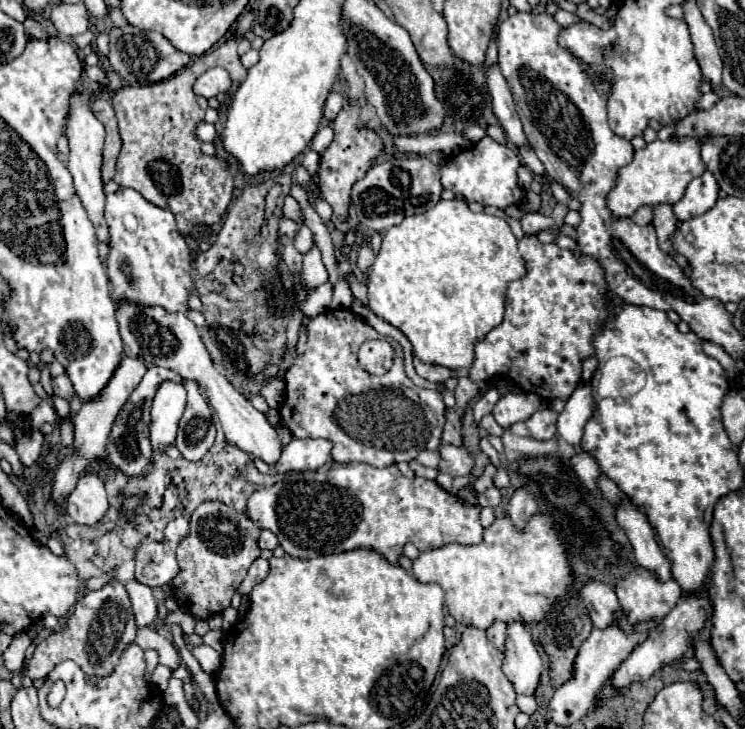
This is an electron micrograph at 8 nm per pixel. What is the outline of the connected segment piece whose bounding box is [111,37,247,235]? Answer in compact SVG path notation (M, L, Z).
M231 37L221 47L215 47L201 55L193 65L183 67L165 81L121 87L111 93L111 103L119 119L119 133L123 139L121 153L117 157L115 183L139 191L147 201L173 211L177 229L181 235L189 235L195 225L211 227L221 221L227 205L233 198L233 175L227 161L201 153L201 141L197 139L197 125L205 115L205 97L193 93L195 79L213 67L228 71L233 81L243 82L247 69L237 55L237 41Z

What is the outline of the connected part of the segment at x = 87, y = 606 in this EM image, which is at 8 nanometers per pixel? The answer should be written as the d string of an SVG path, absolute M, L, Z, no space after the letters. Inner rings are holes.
M111 581L105 587L91 591L81 601L77 601L73 613L65 619L61 629L53 631L35 647L33 659L27 665L27 675L45 677L55 665L59 665L65 659L77 661L77 665L81 665L81 669L85 669L85 673L89 675L111 673L125 645L135 641L135 631L137 625L125 585L121 581Z

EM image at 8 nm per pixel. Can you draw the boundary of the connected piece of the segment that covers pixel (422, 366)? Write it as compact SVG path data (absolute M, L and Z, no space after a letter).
M413 355L413 365L415 365L417 375L425 377L431 383L443 383L449 377L459 377L459 371L453 371L453 369L447 369L447 367L439 367L439 365L427 365L427 363L419 361L415 355Z

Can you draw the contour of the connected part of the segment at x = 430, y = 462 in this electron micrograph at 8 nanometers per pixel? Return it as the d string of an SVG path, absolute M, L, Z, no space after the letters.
M421 451L419 457L417 457L417 461L421 465L427 465L427 467L437 469L437 465L439 465L439 453L437 451Z

